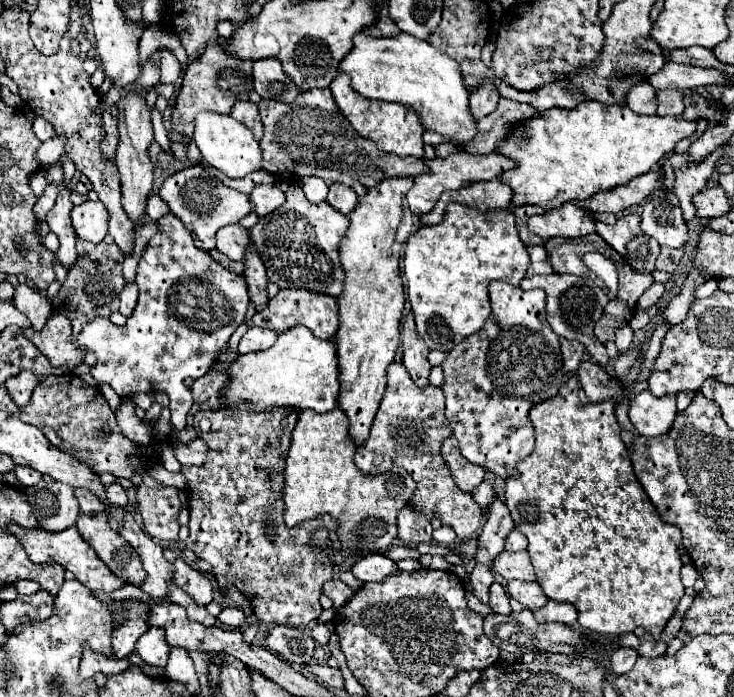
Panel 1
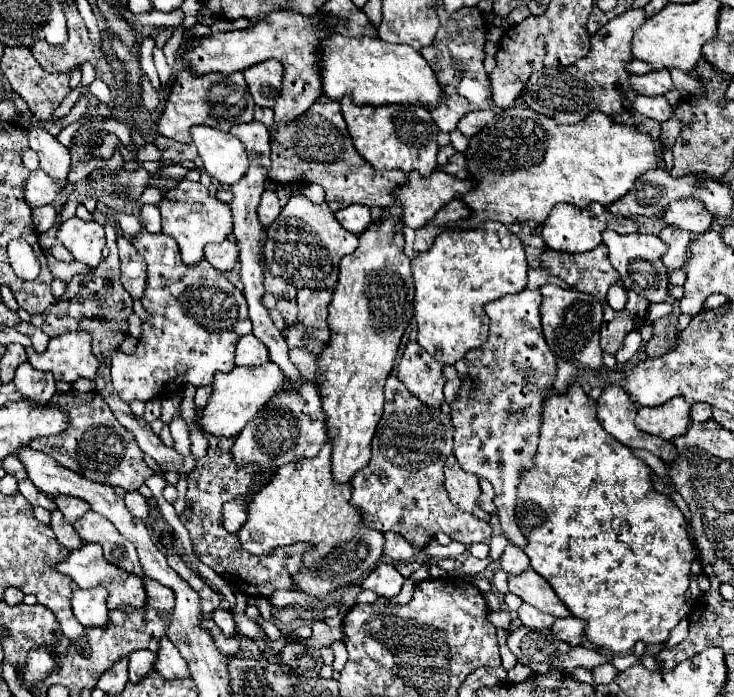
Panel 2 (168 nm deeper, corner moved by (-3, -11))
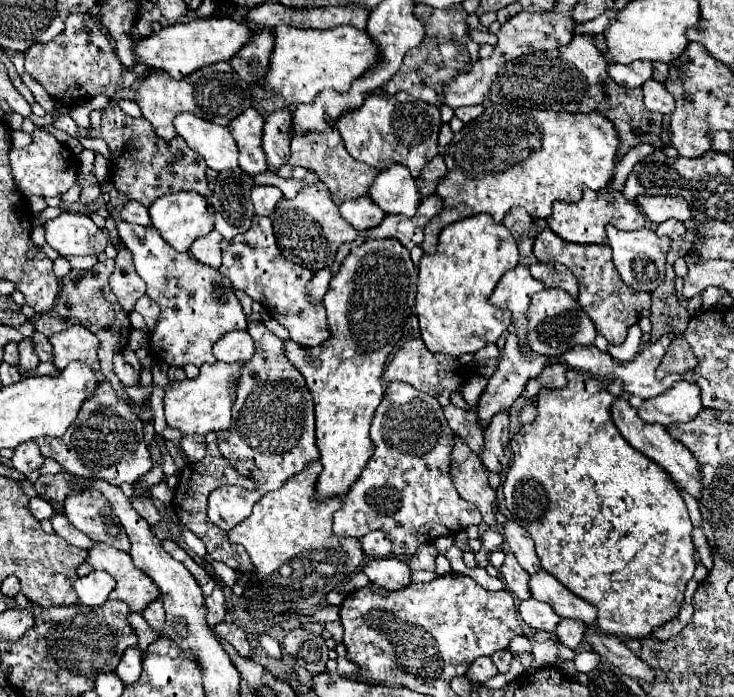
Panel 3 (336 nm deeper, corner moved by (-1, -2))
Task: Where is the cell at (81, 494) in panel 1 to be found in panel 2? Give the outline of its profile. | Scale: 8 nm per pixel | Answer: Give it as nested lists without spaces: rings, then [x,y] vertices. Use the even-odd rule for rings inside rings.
[[[58,496],[54,502],[60,508],[60,512],[64,514],[64,518],[68,522],[72,522],[72,524],[76,520],[80,520],[80,516],[84,516],[86,512],[90,512],[90,504],[84,502],[84,500],[80,500],[80,498],[76,498],[76,496]]]

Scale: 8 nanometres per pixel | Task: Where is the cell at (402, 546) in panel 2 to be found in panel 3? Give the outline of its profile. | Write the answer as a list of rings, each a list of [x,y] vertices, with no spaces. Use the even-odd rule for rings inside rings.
[[[370,531],[358,539],[366,557],[388,557],[392,553],[392,545],[384,531]]]

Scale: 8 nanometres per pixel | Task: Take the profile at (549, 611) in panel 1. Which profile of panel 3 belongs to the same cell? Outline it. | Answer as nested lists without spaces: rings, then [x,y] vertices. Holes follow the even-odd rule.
[[[562,619],[558,625],[558,641],[568,647],[568,649],[576,649],[582,643],[586,625],[582,621],[574,621],[574,619]]]

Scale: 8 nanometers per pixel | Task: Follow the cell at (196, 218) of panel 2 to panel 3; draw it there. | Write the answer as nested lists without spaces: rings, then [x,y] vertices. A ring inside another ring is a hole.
[[[182,191],[174,195],[164,195],[154,205],[148,207],[152,225],[160,231],[162,239],[168,241],[176,251],[188,251],[192,241],[210,233],[214,229],[214,209],[206,201],[206,197],[196,195],[192,191]]]

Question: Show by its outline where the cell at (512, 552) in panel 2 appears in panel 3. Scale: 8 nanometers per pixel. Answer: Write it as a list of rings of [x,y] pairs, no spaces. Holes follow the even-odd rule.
[[[512,553],[506,555],[506,561],[500,567],[500,575],[502,575],[508,591],[514,593],[514,597],[530,599],[530,587],[528,587],[530,575],[526,575],[526,571],[522,571],[520,563],[516,561],[516,557]]]

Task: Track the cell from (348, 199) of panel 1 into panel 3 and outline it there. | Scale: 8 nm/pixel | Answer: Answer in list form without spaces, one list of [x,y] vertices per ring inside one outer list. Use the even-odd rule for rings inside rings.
[[[358,197],[358,199],[344,201],[340,205],[340,213],[358,231],[376,227],[378,223],[382,223],[382,219],[386,215],[370,197]]]

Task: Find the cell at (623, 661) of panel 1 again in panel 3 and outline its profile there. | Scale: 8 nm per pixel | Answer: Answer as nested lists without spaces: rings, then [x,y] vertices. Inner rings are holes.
[[[592,651],[576,653],[576,657],[574,657],[574,667],[576,667],[576,671],[582,671],[582,673],[590,673],[598,663],[600,663],[600,657]]]

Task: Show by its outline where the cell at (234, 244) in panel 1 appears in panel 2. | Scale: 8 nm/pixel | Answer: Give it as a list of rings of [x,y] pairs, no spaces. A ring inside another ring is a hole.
[[[224,240],[220,244],[208,244],[204,248],[206,260],[220,272],[232,270],[234,264],[238,262],[238,246],[230,240]]]

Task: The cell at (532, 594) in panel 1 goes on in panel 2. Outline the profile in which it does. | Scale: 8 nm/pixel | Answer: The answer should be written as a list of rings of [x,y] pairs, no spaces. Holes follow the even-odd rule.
[[[522,604],[520,610],[518,610],[518,618],[524,626],[532,628],[532,630],[544,630],[544,628],[550,628],[552,622],[554,622],[554,616],[546,614],[546,612],[540,612],[538,608],[530,606],[530,604]]]

